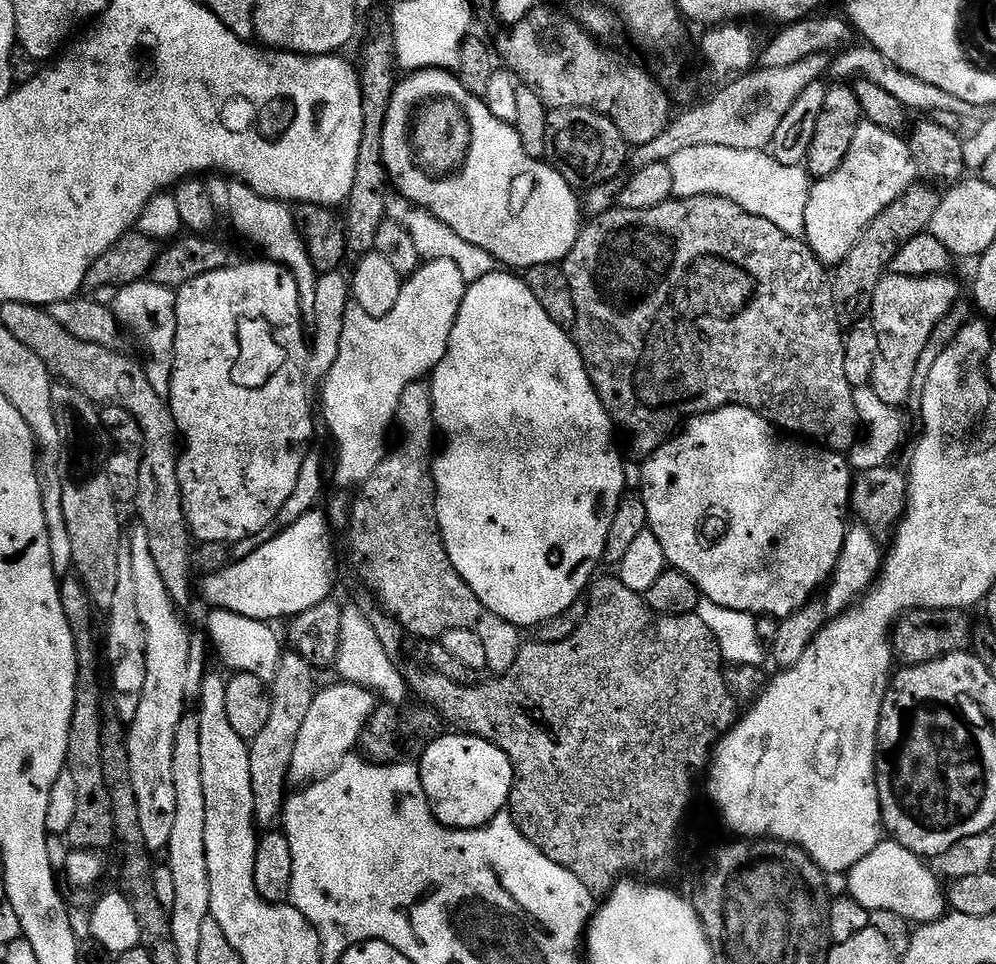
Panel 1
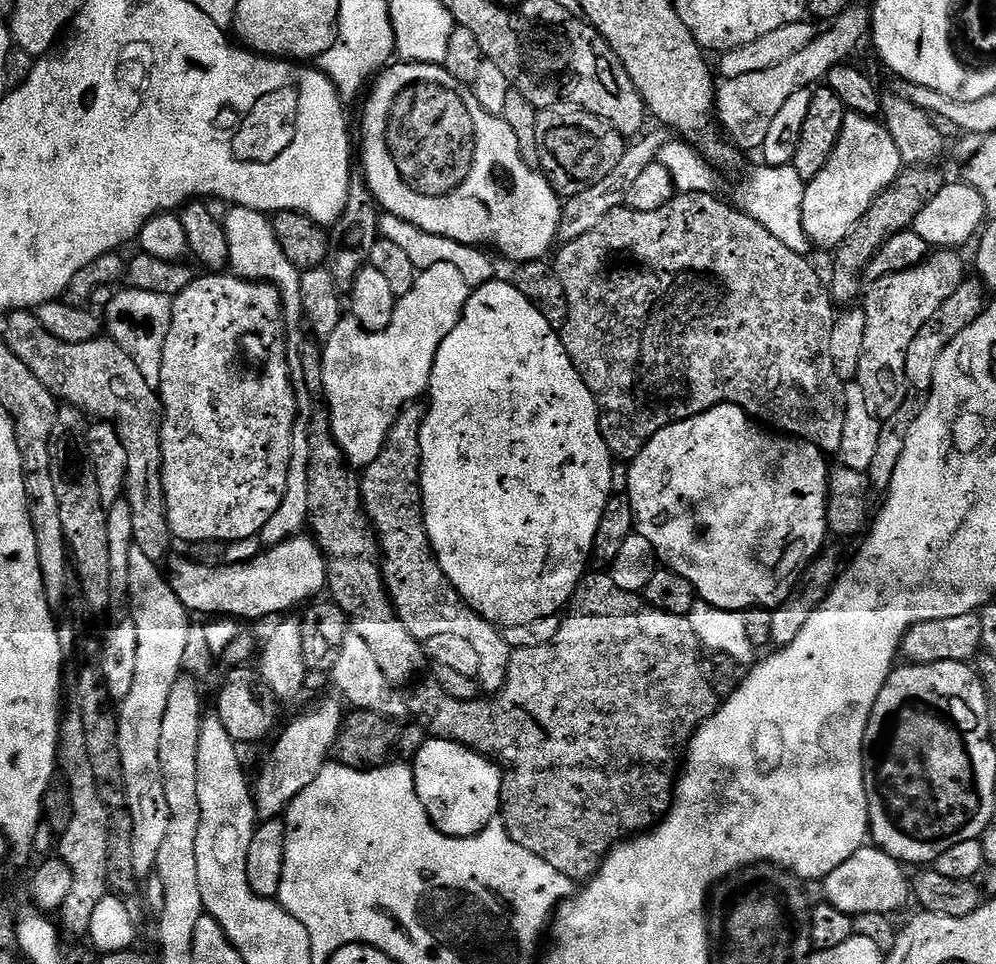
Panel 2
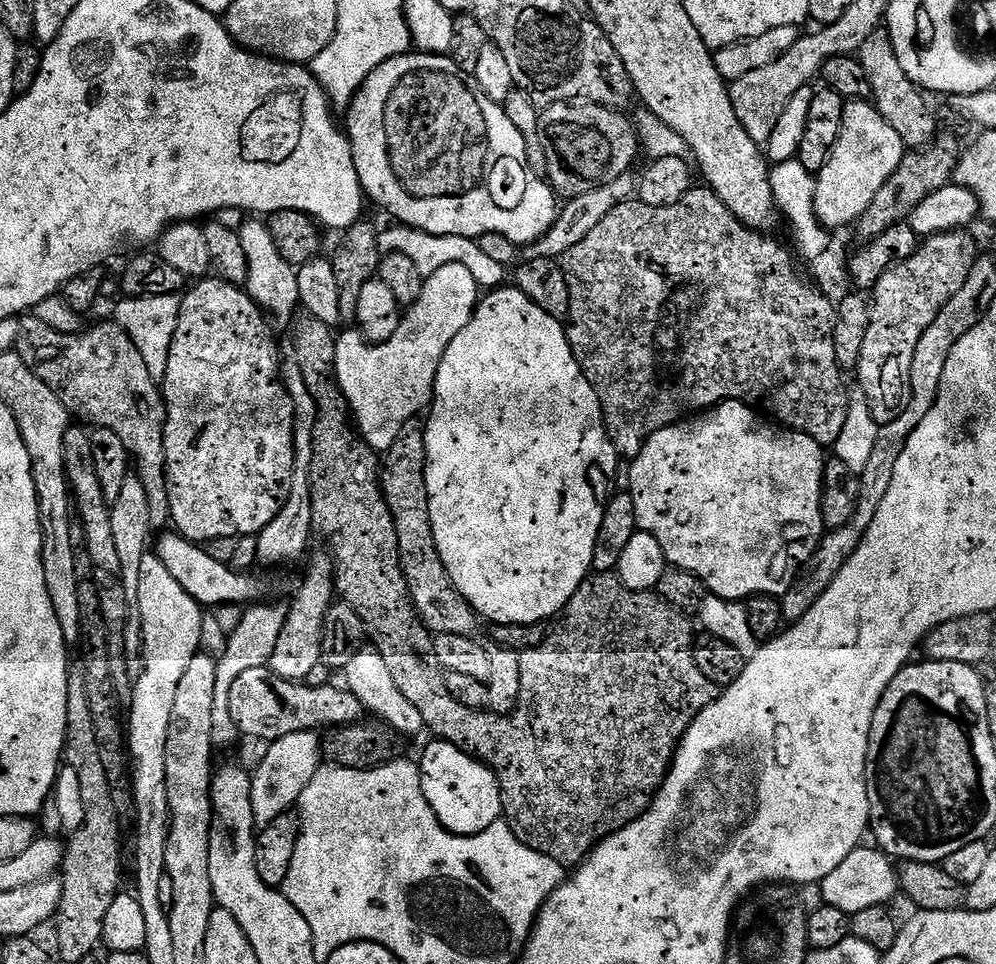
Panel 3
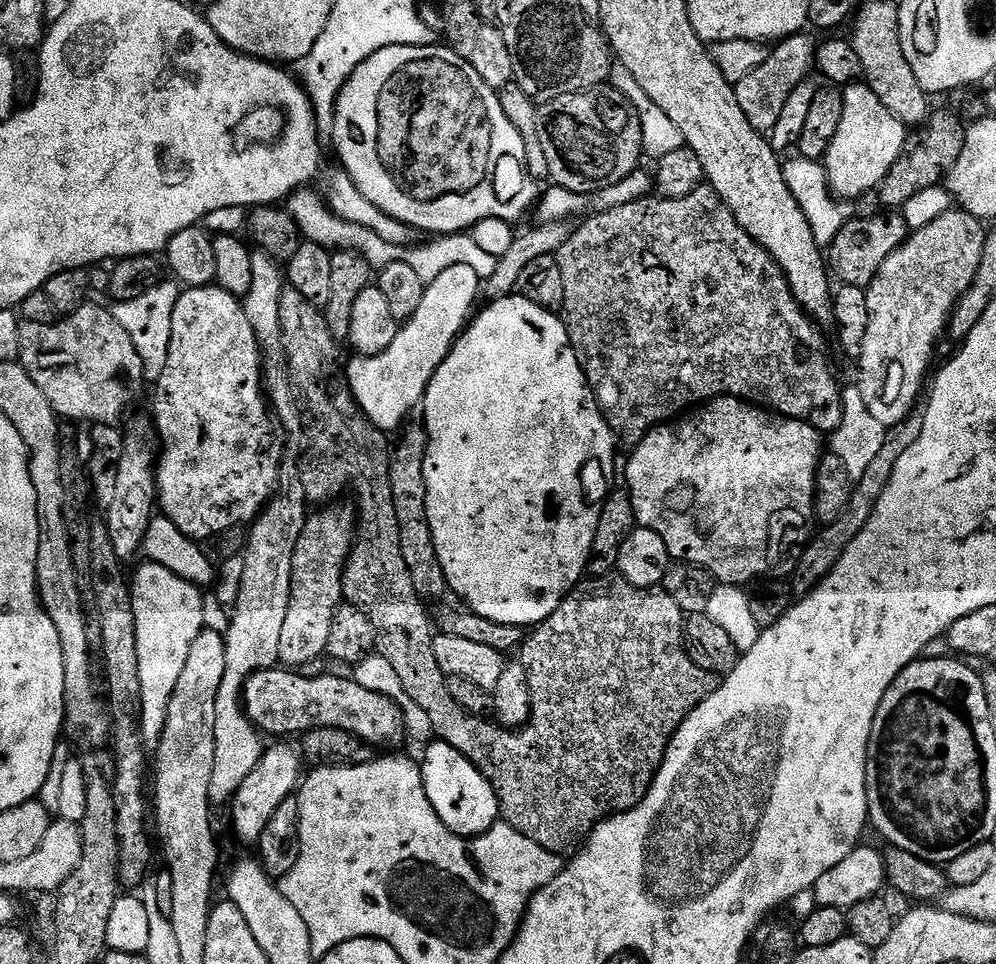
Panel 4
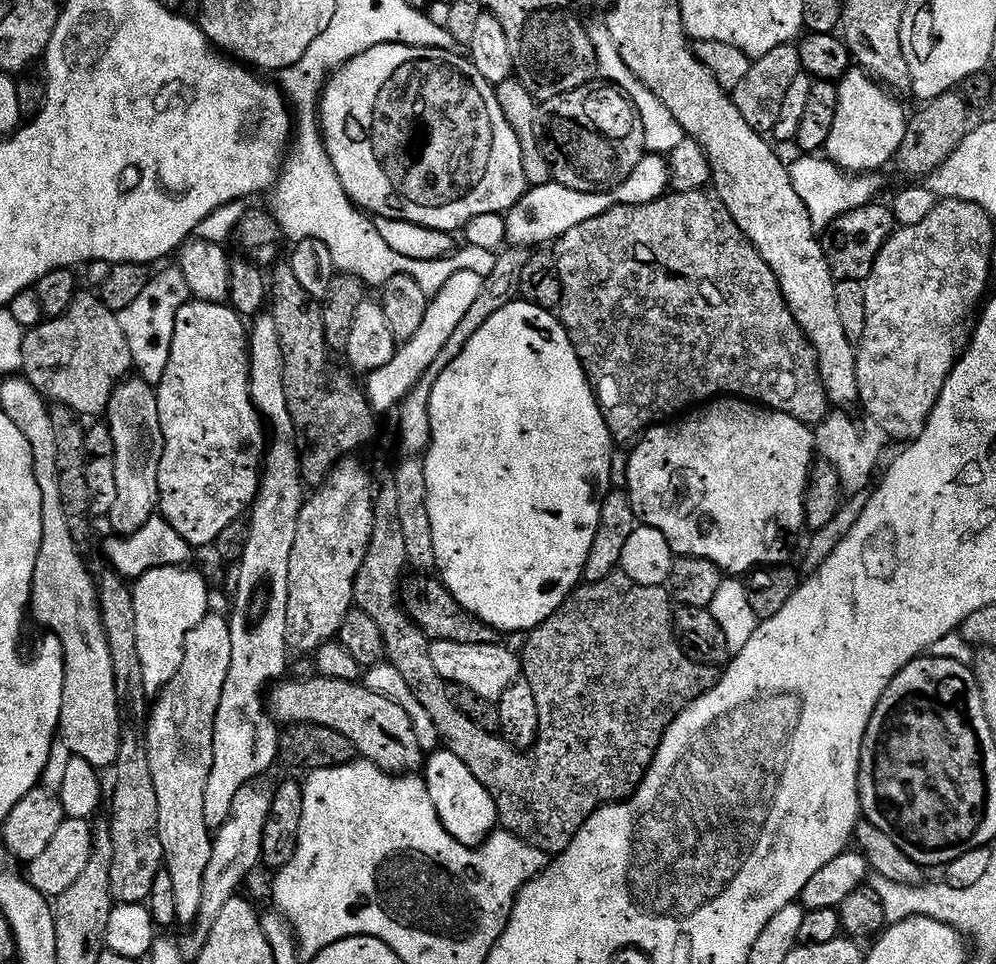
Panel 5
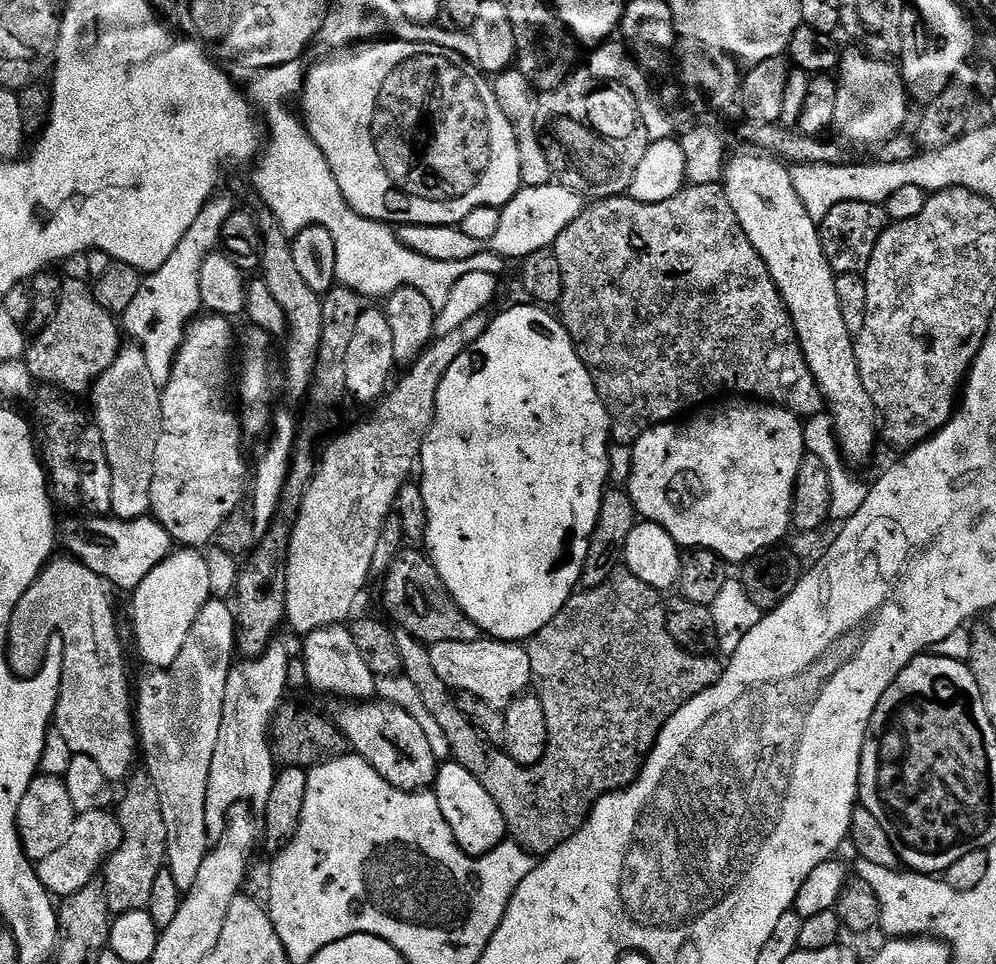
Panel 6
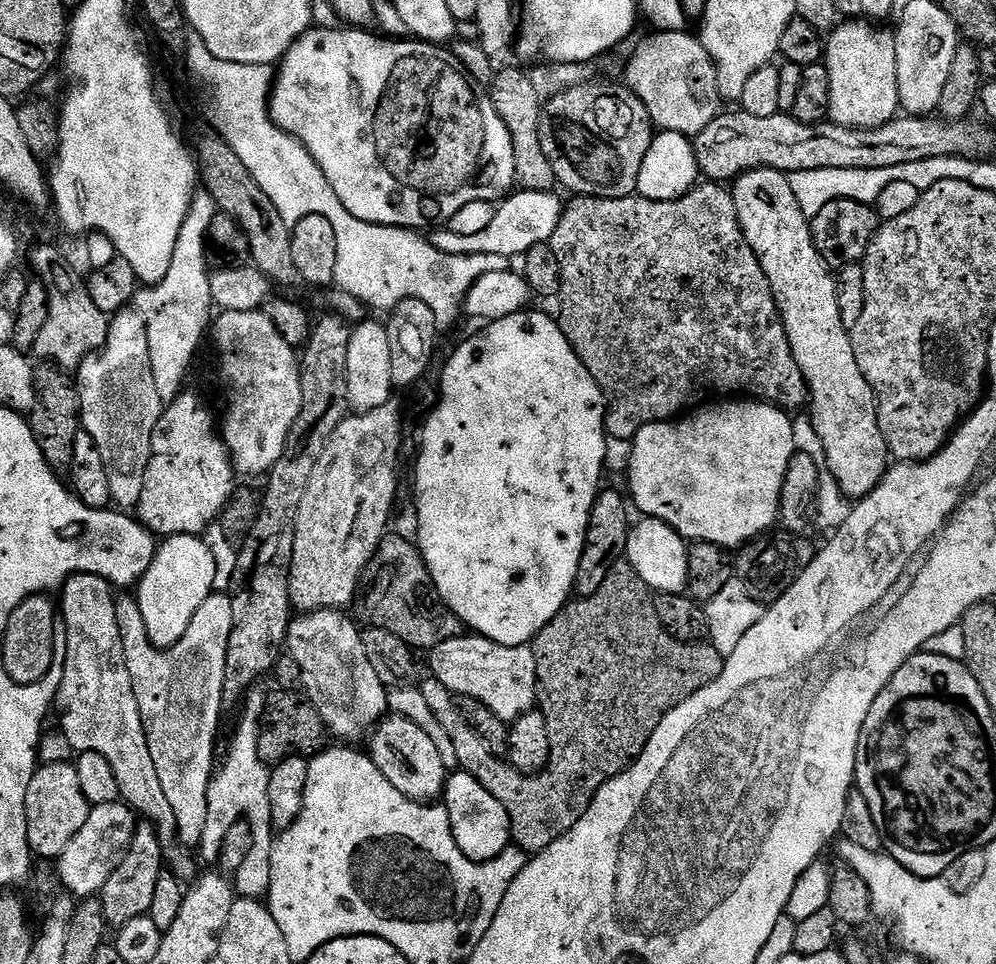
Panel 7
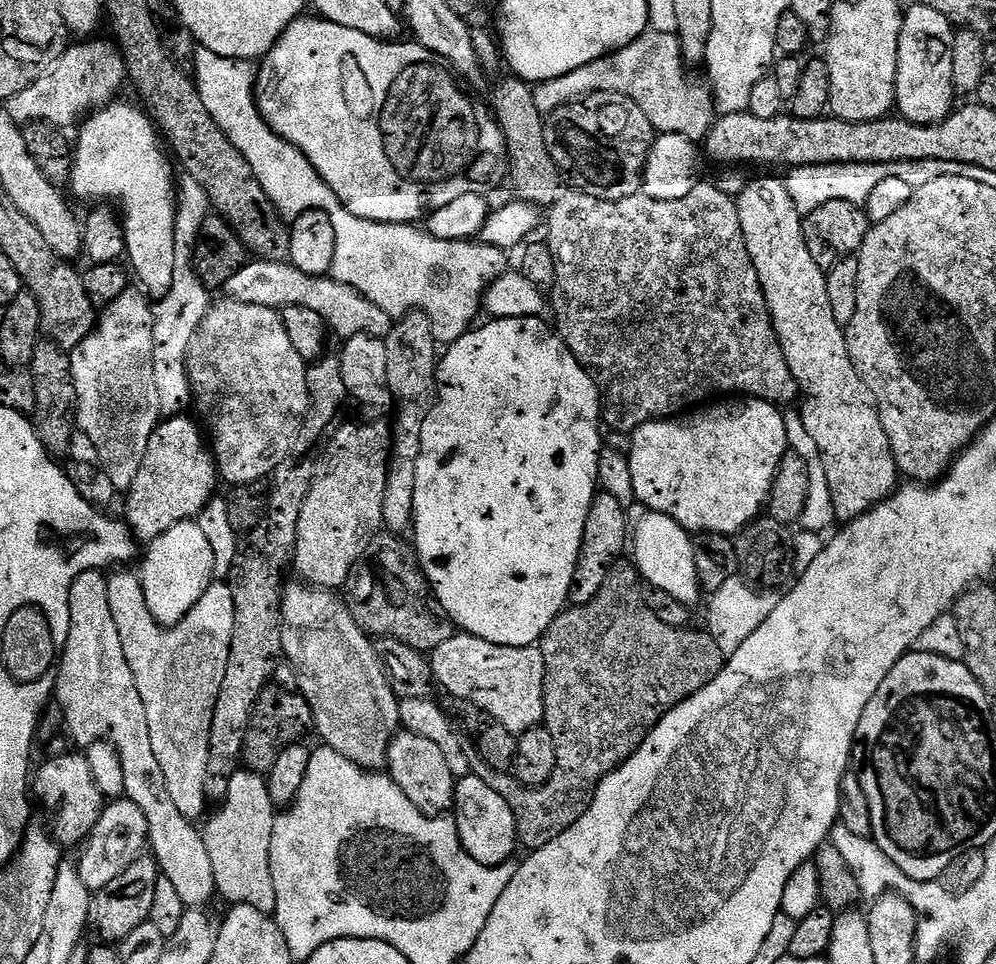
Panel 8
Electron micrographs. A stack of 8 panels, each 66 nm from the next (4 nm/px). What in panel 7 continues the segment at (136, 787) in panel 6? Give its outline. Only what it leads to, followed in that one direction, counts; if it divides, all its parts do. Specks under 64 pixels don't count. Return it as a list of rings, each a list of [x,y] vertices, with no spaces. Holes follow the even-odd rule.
[[[137,823],[136,833],[128,851],[120,859],[118,867],[110,874],[104,889],[98,893],[98,899],[104,911],[104,921],[113,929],[119,930],[122,926],[126,926],[126,922],[134,922],[134,918],[147,916],[158,878],[165,868],[166,848],[160,842],[155,824]]]

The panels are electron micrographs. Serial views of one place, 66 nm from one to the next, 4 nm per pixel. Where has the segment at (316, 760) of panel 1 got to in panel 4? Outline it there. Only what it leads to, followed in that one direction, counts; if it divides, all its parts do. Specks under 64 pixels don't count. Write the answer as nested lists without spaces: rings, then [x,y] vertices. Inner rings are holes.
[[[288,742],[273,744],[276,745],[273,748],[271,745],[265,751],[258,766],[254,766],[254,770],[250,770],[246,782],[242,782],[242,786],[238,786],[236,795],[230,801],[232,824],[236,827],[236,836],[242,843],[252,844],[252,846],[259,845],[262,830],[266,830],[266,822],[270,822],[270,818],[274,818],[274,810],[278,810],[278,806],[282,806],[282,802],[286,802],[286,798],[297,791],[302,780],[302,771],[300,772],[301,753],[297,749],[295,752],[288,745],[291,743]]]

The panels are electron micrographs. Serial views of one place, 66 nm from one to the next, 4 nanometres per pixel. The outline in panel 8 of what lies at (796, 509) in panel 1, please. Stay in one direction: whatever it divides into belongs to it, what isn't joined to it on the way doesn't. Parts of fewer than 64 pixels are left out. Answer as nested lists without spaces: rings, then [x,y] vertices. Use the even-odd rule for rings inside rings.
[[[755,398],[725,400],[728,400],[725,404],[712,402],[675,418],[651,420],[630,436],[632,452],[627,453],[627,458],[635,499],[640,504],[644,503],[647,511],[661,512],[674,518],[674,522],[678,522],[678,526],[685,528],[689,534],[713,532],[735,537],[743,531],[767,505],[774,474],[778,474],[778,466],[790,450],[784,412],[773,401]]]

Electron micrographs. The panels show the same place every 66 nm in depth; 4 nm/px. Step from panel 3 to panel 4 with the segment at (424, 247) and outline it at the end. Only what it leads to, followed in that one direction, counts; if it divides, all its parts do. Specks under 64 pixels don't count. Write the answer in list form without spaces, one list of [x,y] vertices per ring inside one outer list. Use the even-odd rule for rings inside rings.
[[[312,190],[293,192],[286,204],[287,211],[292,213],[294,222],[298,222],[300,235],[305,241],[320,244],[329,250],[352,249],[358,255],[364,256],[376,270],[390,266],[394,262],[406,262],[417,272],[418,278],[422,278],[426,282],[438,278],[444,270],[450,270],[452,266],[470,266],[470,270],[474,270],[474,274],[478,274],[481,281],[484,282],[488,281],[490,274],[494,274],[497,257],[484,253],[478,247],[478,242],[472,240],[471,235],[444,234],[433,239],[436,240],[433,244],[424,244],[421,248],[387,244],[382,242],[382,238],[378,238],[378,234],[374,234],[370,229],[351,224],[343,220],[341,216],[337,216],[321,193],[319,196],[316,192],[308,191]]]

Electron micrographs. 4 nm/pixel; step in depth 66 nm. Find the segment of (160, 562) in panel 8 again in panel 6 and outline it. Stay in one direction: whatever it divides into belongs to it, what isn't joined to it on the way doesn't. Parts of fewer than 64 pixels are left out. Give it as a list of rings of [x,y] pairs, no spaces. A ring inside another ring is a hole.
[[[195,548],[173,550],[131,593],[132,632],[136,635],[136,648],[149,669],[163,670],[176,661],[202,606],[213,595],[212,568],[204,554]]]

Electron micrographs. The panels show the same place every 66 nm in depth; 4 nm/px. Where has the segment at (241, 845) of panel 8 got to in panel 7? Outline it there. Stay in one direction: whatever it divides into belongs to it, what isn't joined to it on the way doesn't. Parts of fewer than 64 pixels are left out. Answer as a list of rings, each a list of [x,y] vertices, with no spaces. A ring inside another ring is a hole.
[[[253,690],[242,701],[244,713],[241,714],[240,721],[232,732],[232,741],[229,742],[228,749],[225,752],[223,749],[222,759],[208,787],[206,830],[202,830],[202,838],[198,845],[198,851],[206,859],[219,861],[230,830],[234,830],[234,826],[241,822],[246,825],[250,846],[241,858],[239,866],[234,870],[234,891],[237,897],[245,900],[260,900],[267,897],[270,890],[270,858],[274,839],[274,829],[270,818],[270,790],[268,789],[270,768],[262,762],[258,754],[260,721],[264,715],[265,699],[265,693]]]

